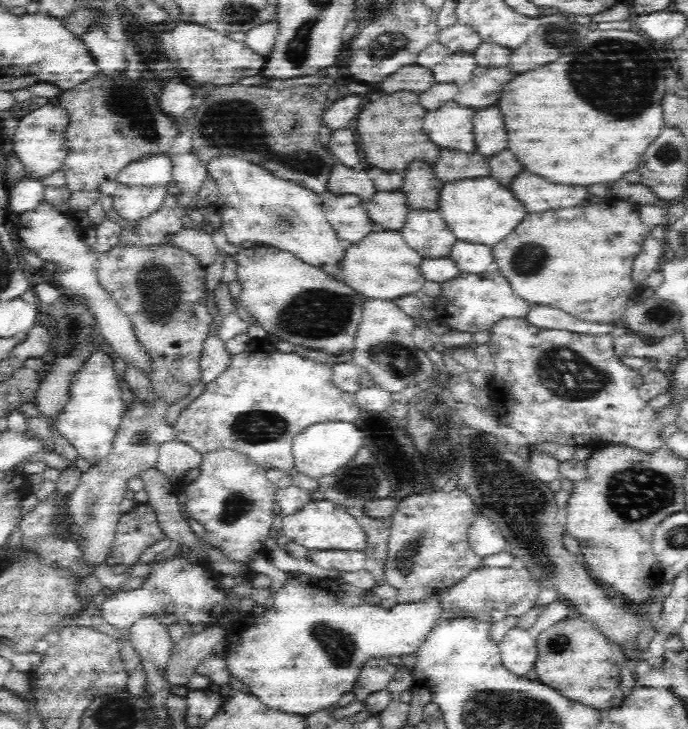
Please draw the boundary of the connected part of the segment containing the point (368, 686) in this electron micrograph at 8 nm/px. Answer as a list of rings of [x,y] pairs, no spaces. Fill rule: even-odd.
[[[374,659],[366,663],[351,690],[355,700],[363,703],[368,697],[384,690],[392,681],[397,667],[392,665],[388,659]]]

